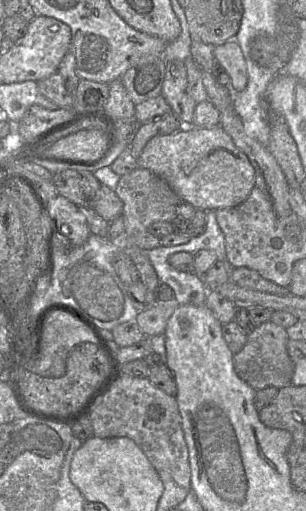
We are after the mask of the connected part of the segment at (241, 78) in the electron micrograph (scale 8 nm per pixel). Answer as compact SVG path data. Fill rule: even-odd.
M230 40L214 49L216 61L226 70L231 78L231 86L241 92L248 82L246 62L240 45L236 40Z

